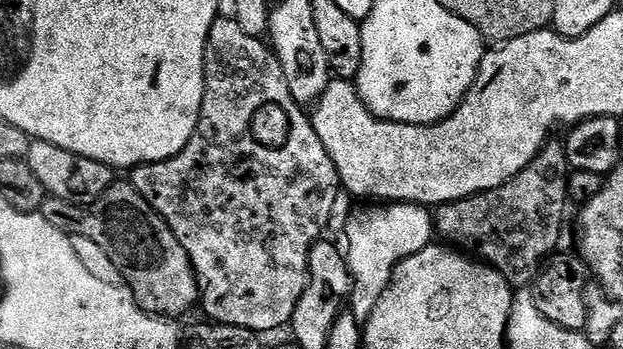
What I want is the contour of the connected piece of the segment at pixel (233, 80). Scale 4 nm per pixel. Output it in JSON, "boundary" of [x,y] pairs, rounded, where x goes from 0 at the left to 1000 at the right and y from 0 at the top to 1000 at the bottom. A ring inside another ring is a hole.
{"boundary":[[[353,46],[347,52],[342,80],[335,92],[332,117],[339,163],[332,189],[332,261],[326,278],[326,327],[319,338],[316,367],[303,401],[300,421],[284,447],[257,464],[236,464],[230,476],[215,479],[209,490],[209,530],[233,562],[233,573],[265,633],[271,653],[291,688],[303,745],[310,756],[313,785],[319,797],[323,834],[323,888],[334,900],[340,926],[353,934],[385,934],[395,946],[424,951],[422,946],[448,946],[462,931],[483,860],[493,834],[496,779],[496,722],[506,708],[507,693],[520,679],[518,656],[531,636],[531,610],[538,602],[538,576],[547,559],[544,496],[515,401],[506,375],[506,352],[496,335],[485,301],[474,289],[464,252],[459,206],[451,195],[446,160],[440,140],[421,106],[393,92],[387,69],[376,49]]]}

